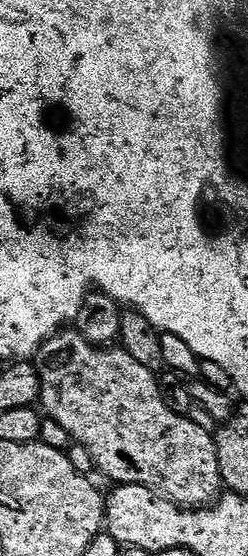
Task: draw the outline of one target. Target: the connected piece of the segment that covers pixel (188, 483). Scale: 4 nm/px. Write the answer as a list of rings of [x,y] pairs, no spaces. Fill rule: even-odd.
[[[63,328],[39,348],[36,355],[36,365],[38,375],[40,376],[40,384],[42,385],[42,397],[40,399],[41,409],[45,411],[53,422],[60,424],[60,428],[64,428],[64,432],[68,432],[71,439],[73,439],[77,445],[84,447],[84,449],[90,453],[91,463],[93,463],[95,467],[99,466],[99,468],[111,478],[111,483],[124,486],[128,484],[143,486],[144,488],[154,491],[155,494],[161,494],[162,497],[167,498],[169,502],[175,502],[177,506],[183,508],[201,508],[207,504],[213,503],[215,499],[219,497],[220,491],[223,489],[223,484],[222,477],[220,476],[220,460],[216,460],[214,434],[211,433],[211,431],[206,431],[202,426],[197,426],[192,419],[185,418],[182,414],[177,414],[177,412],[166,403],[166,398],[162,395],[161,388],[158,387],[159,375],[155,373],[155,371],[144,368],[144,364],[132,360],[132,356],[128,356],[126,350],[121,348],[93,346],[88,340],[84,340],[84,336],[79,334],[77,329]]]

